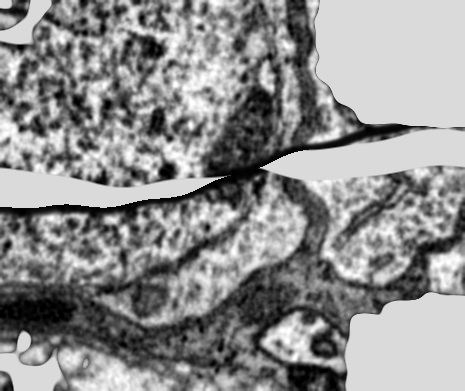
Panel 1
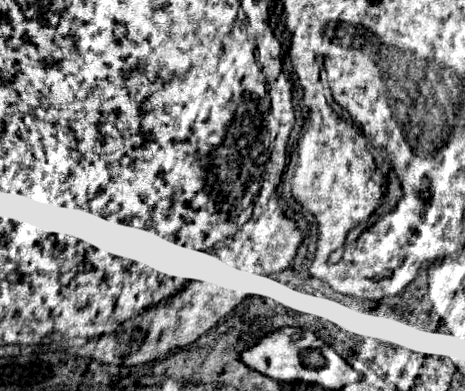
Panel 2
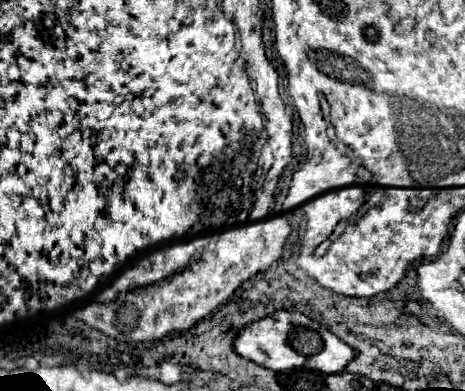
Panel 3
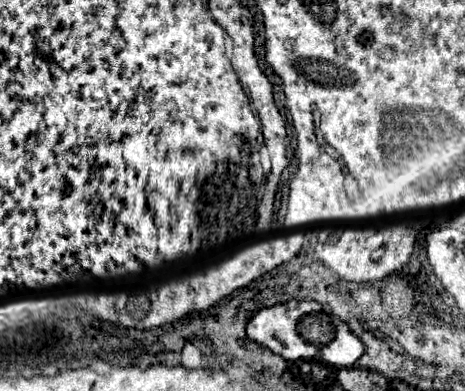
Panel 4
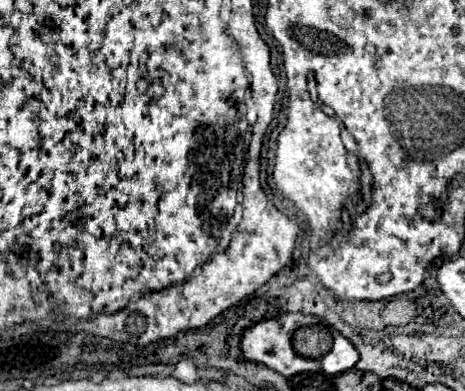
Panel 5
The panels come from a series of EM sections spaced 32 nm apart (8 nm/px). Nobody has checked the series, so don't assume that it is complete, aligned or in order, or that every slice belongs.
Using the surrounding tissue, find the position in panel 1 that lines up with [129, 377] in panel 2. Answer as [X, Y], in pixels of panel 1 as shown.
[143, 340]

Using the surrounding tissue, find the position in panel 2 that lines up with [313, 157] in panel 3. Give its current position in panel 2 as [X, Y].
[313, 119]

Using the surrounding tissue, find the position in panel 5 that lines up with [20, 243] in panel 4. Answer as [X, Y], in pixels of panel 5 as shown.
[35, 200]

